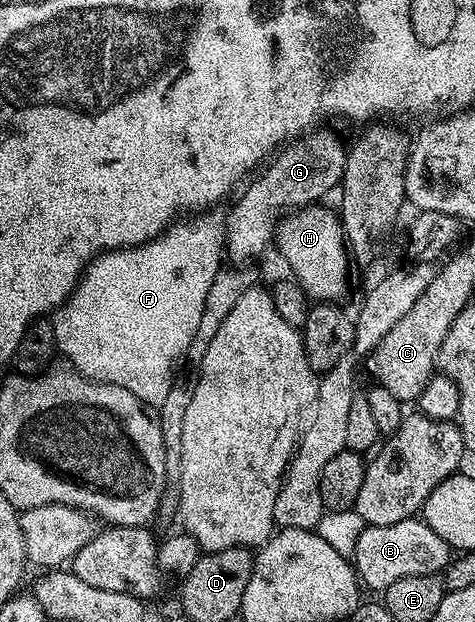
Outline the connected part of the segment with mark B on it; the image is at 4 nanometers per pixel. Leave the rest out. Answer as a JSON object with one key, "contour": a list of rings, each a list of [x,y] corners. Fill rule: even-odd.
{"contour":[[[413,516],[398,524],[385,526],[365,526],[354,544],[350,561],[356,571],[356,577],[365,587],[383,592],[402,577],[439,575],[452,561],[454,551],[419,517]]]}

